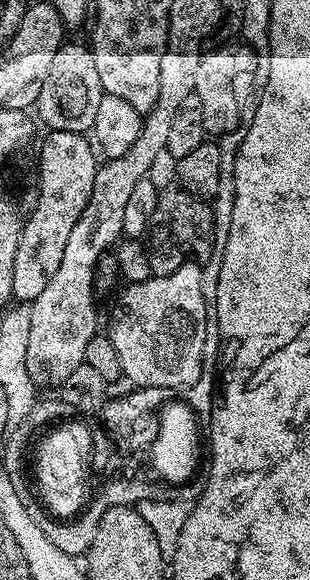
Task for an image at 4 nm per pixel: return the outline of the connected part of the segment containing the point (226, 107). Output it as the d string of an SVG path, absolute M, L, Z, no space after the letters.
M226 43L223 49L214 49L211 53L203 52L200 68L196 70L196 87L194 88L196 107L202 113L207 134L214 139L221 139L230 133L239 132L243 124L242 100L246 97L246 88L249 87L250 81L255 80L254 72L258 66L259 56L249 45L230 44L234 43Z

